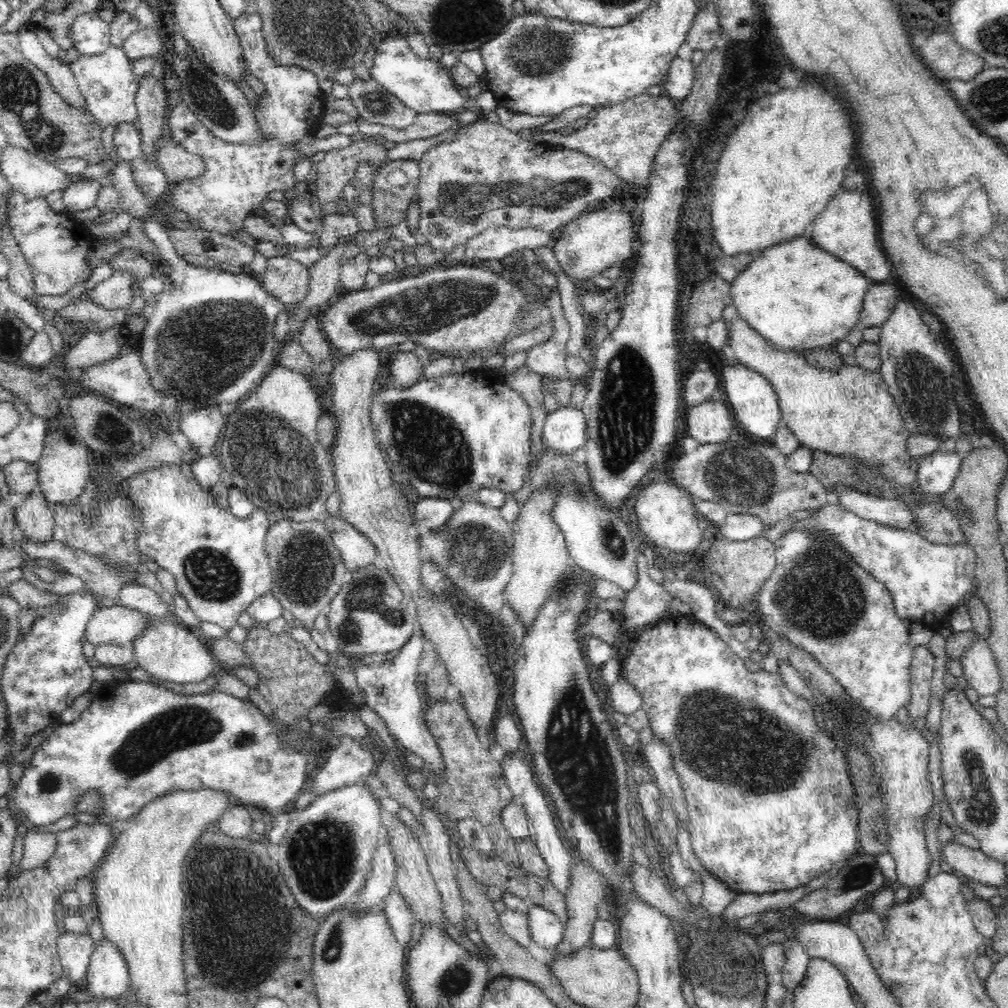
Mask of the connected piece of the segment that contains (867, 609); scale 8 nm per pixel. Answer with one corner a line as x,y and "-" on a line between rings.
807,528
786,532
774,542
776,566
772,576
760,587
756,605
771,630
810,653
864,710
878,719
889,719
910,700
911,634
896,614
887,583
875,579
871,572
856,564
838,542
835,536

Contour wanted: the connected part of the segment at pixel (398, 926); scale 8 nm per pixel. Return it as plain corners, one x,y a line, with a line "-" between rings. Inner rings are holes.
393,889
386,896
382,909
388,924
392,927
396,940
402,946
408,948
407,944
410,942
412,925
415,922
415,918
404,897

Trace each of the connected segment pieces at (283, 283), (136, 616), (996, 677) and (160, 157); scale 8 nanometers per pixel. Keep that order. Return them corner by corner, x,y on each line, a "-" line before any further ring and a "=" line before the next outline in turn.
276,255
266,258
265,261
266,269
258,276
265,292
286,306
291,306
306,298
309,268
289,256
=
122,605
101,607
93,612
87,623
84,638
90,644
126,645
141,634
150,616
=
987,638
976,639
958,659
969,686
980,696
995,695
1000,690
1001,678
=
163,136
158,140
156,164
169,183
192,178
205,170
204,162
196,154
189,154
182,146
171,139
165,140

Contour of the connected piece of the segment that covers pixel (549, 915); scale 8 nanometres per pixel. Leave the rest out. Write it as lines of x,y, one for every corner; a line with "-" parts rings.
531,906
527,914
531,940
546,948
554,949
564,936
565,923
552,911
542,906

